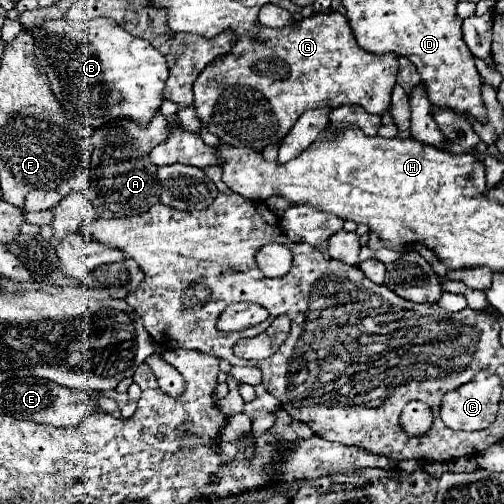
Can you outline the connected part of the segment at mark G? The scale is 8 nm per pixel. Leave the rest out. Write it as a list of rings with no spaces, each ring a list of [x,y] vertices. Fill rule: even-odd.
[[[339,12],[313,14],[301,22],[271,30],[261,26],[265,44],[253,44],[253,40],[237,40],[231,52],[209,64],[193,84],[197,118],[207,126],[211,134],[217,134],[221,142],[229,146],[247,146],[263,152],[271,144],[281,144],[297,118],[311,108],[339,108],[343,104],[363,106],[369,114],[383,116],[391,106],[391,90],[397,84],[399,62],[393,54],[373,56],[357,46],[347,18]]]

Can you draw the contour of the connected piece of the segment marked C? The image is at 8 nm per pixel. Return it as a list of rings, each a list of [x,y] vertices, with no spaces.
[[[481,370],[473,382],[443,396],[441,418],[453,430],[483,430],[497,418],[503,384]]]

